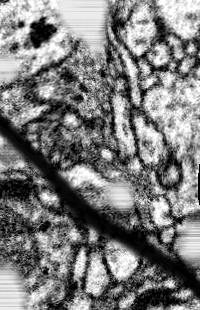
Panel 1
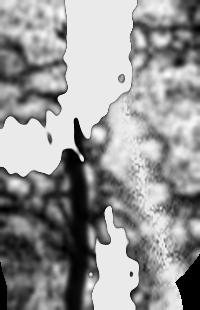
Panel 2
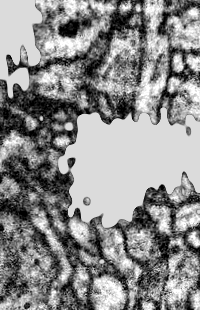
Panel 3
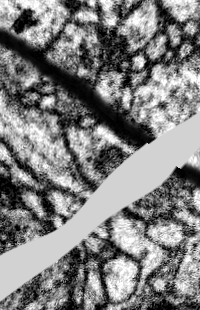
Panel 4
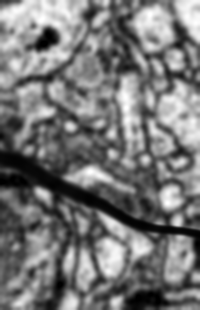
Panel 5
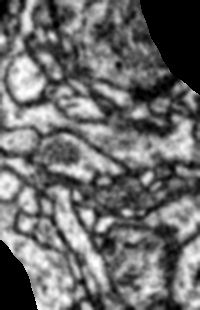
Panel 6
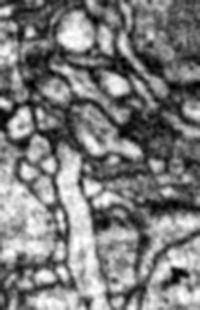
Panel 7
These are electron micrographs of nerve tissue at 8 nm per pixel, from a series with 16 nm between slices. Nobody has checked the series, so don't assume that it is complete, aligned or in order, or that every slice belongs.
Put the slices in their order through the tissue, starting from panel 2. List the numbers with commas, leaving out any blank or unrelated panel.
2, 7, 3, 6, 4, 5, 1

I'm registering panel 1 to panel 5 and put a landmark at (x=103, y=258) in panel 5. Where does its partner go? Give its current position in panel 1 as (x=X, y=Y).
(x=114, y=261)

